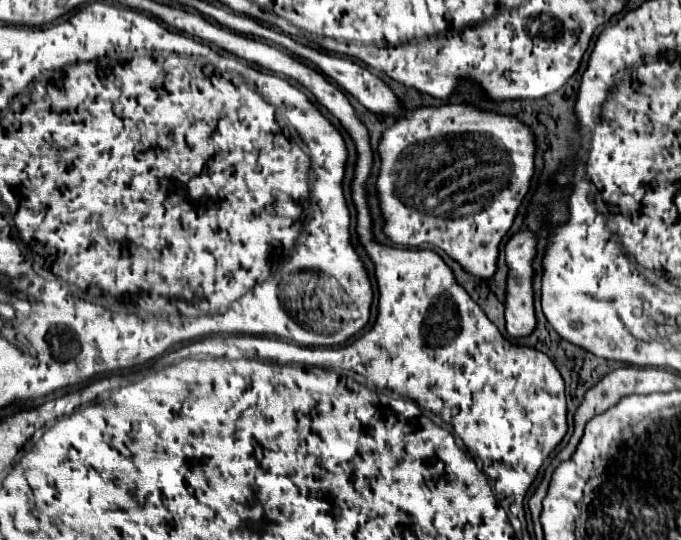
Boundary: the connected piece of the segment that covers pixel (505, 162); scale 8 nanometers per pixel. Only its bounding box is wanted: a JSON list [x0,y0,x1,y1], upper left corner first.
[375,103,535,279]

